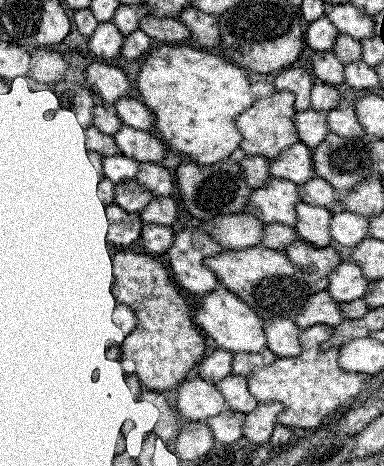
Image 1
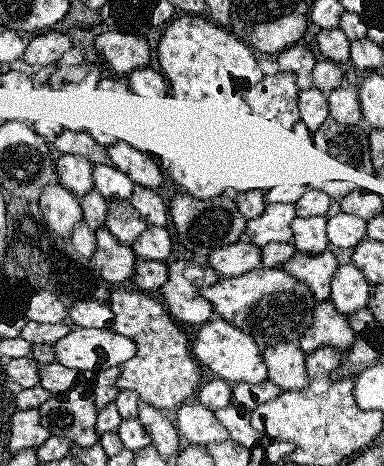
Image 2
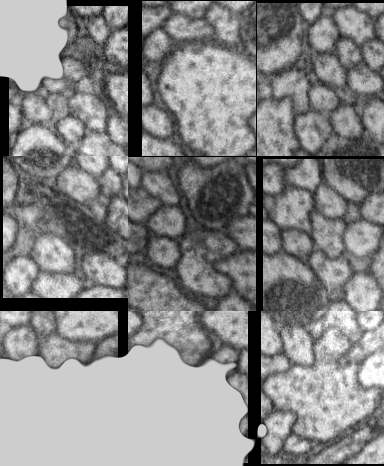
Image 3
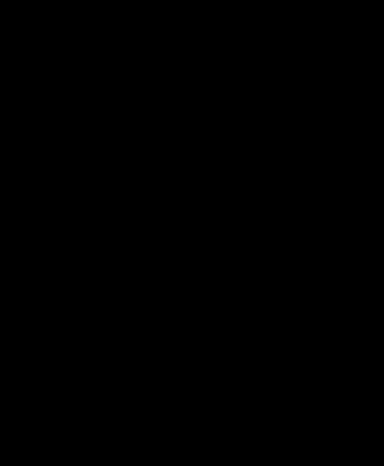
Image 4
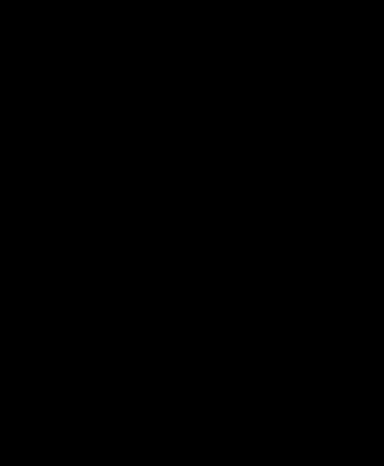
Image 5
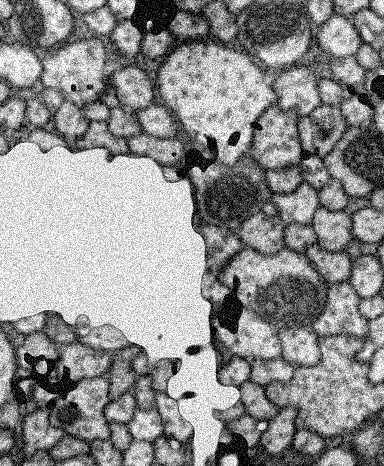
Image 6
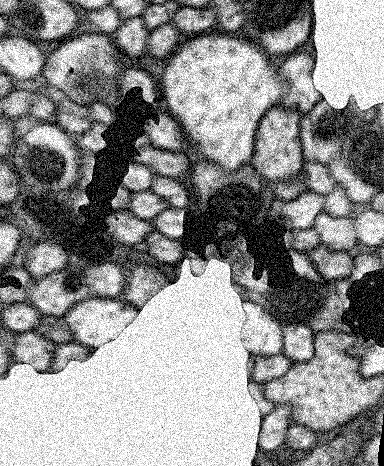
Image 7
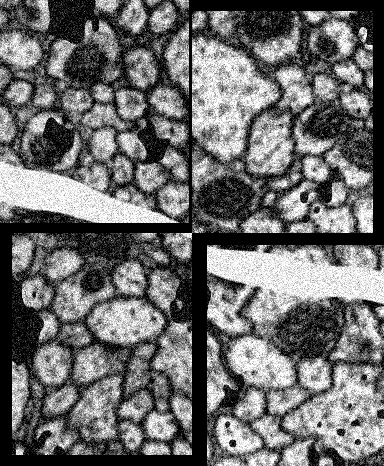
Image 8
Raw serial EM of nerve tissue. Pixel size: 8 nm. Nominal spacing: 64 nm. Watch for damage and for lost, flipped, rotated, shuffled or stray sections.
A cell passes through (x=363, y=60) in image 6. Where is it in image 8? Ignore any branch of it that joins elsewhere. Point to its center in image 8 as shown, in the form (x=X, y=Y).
(x=368, y=61)

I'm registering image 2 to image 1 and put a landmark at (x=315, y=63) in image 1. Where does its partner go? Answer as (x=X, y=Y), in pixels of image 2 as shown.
(x=318, y=40)

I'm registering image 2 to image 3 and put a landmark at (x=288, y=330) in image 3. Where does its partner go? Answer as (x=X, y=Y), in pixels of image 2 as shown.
(x=277, y=352)

